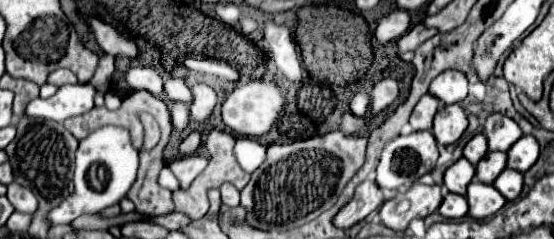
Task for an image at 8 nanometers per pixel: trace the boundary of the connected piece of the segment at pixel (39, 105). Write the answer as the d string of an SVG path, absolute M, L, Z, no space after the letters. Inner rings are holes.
M67 84L57 90L51 98L35 98L27 104L25 116L27 118L45 118L53 122L63 122L69 116L85 114L93 108L95 102L95 86L93 84Z

